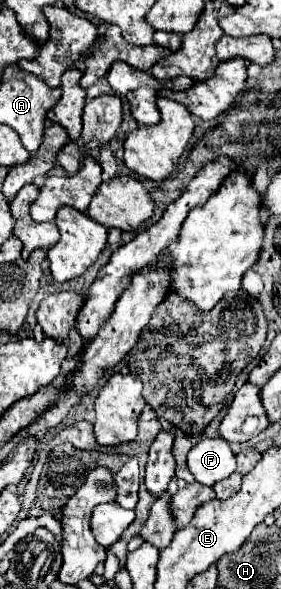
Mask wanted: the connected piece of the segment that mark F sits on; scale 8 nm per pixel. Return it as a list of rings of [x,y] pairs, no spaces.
[[[200,439],[188,453],[188,469],[196,481],[214,485],[236,471],[236,457],[224,439]]]

